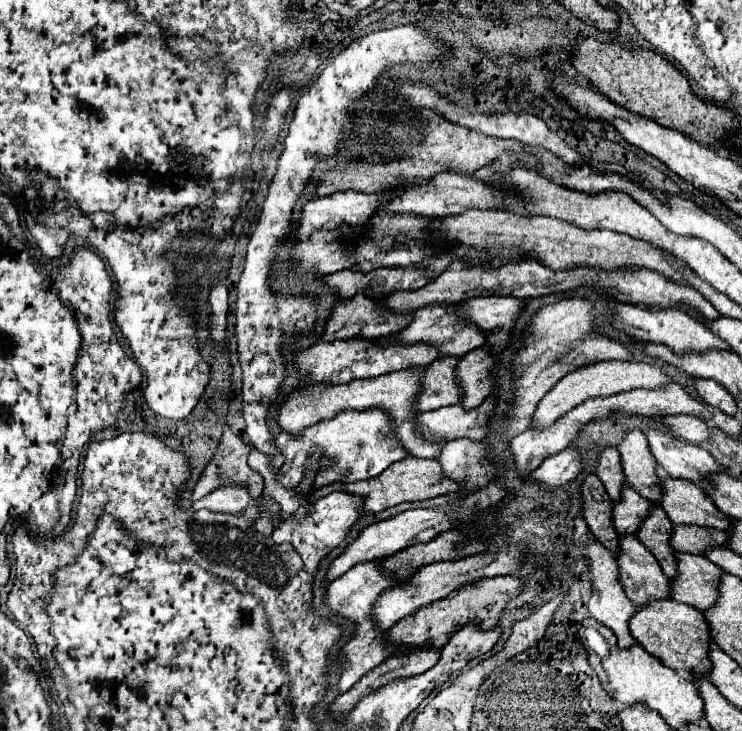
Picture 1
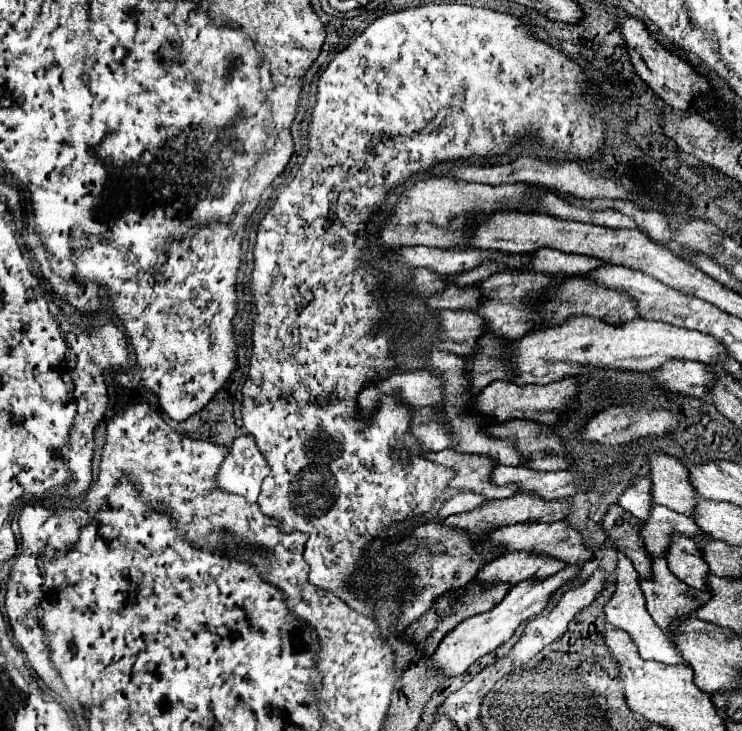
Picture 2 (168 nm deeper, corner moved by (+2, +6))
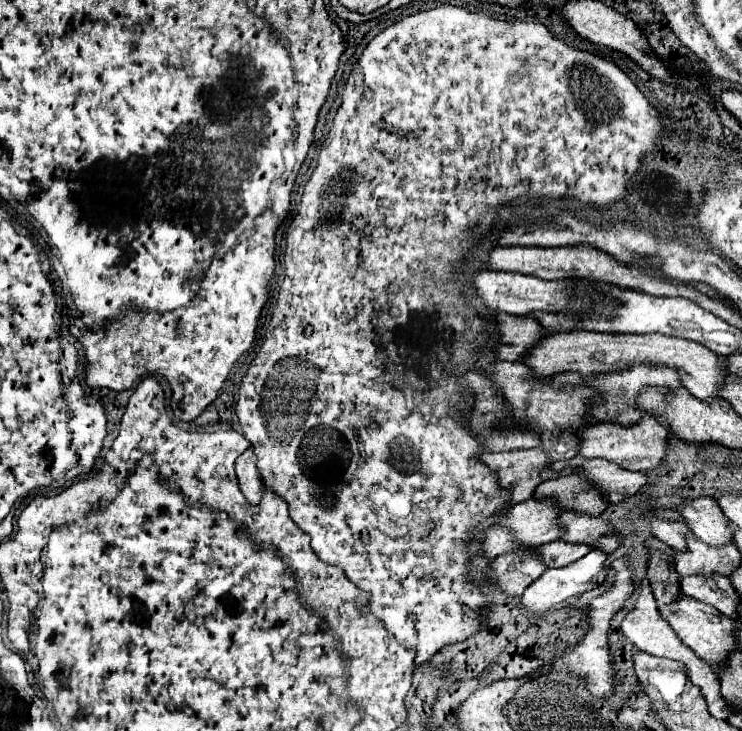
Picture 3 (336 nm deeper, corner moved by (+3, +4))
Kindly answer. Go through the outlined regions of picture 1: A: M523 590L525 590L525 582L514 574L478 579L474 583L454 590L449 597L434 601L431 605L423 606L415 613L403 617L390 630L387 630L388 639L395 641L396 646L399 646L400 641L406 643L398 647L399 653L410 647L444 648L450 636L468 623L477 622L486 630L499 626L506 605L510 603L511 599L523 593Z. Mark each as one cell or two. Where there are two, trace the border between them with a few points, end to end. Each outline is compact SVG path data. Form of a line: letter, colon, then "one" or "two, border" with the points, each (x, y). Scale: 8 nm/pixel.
A: one

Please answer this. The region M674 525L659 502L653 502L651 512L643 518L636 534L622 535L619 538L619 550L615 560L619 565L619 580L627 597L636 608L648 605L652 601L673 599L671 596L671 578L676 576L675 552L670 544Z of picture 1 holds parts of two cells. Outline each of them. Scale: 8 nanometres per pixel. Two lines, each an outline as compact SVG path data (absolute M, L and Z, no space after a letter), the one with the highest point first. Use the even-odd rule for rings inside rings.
M653 502L651 512L643 518L636 531L639 541L652 553L655 560L658 560L660 568L668 578L676 576L676 550L670 544L672 530L674 525L662 510L662 506L659 502Z
M636 534L622 535L619 538L619 550L615 554L619 565L619 580L627 597L636 608L648 605L652 601L673 599L671 596L671 578L663 573L658 560L642 545Z

